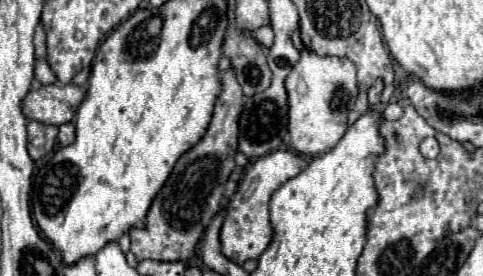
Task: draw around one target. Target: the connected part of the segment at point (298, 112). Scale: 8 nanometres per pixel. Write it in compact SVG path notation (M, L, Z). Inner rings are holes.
M302 50L298 64L286 78L288 90L288 132L296 152L316 156L332 150L346 132L348 112L354 108L358 86L356 68L348 58L316 56L310 50Z

